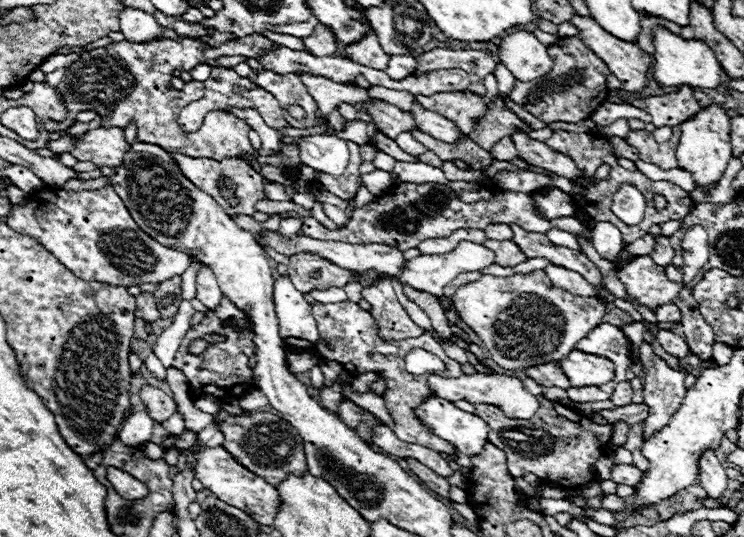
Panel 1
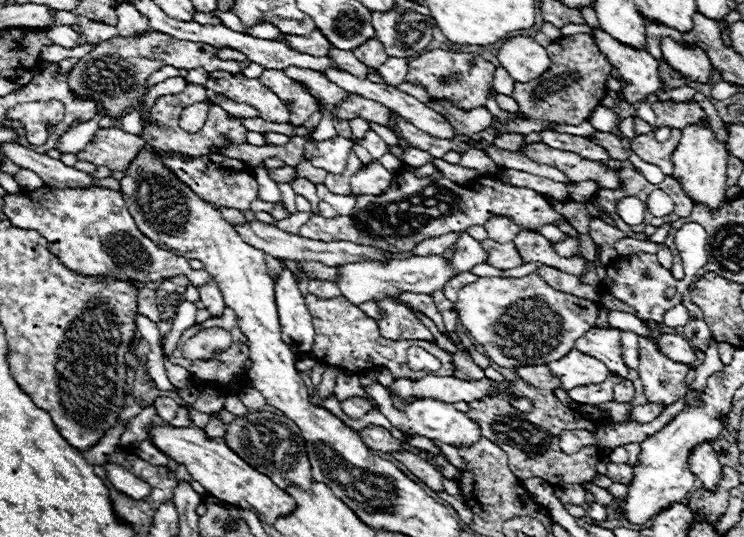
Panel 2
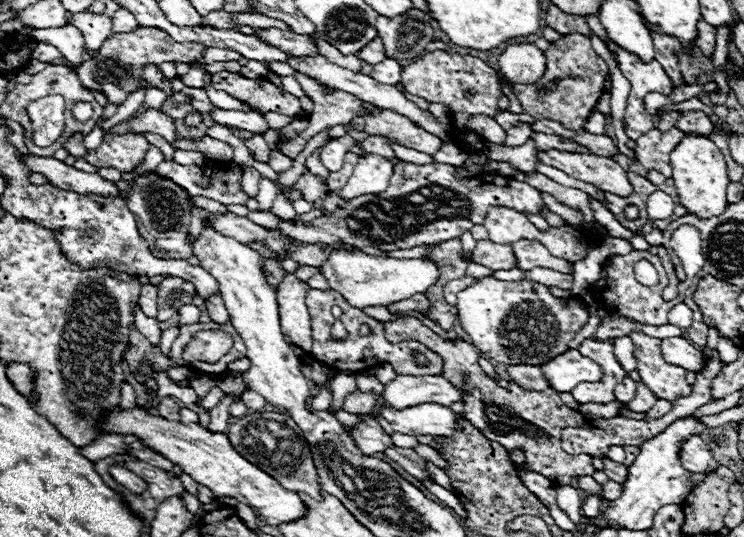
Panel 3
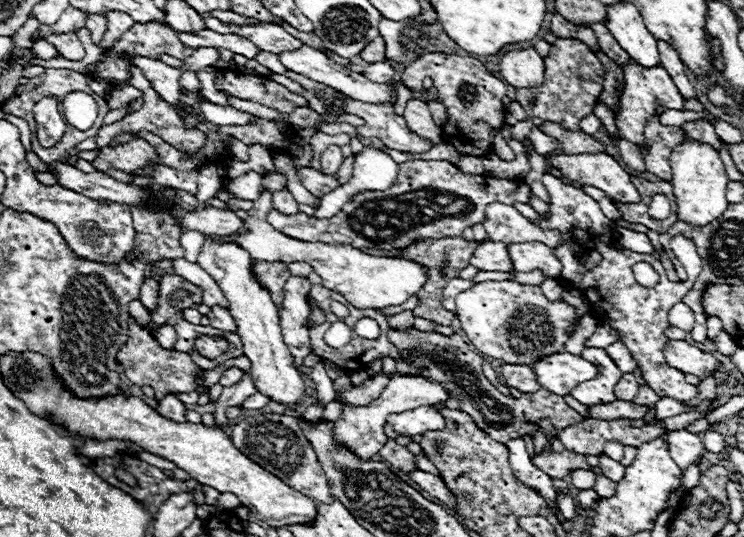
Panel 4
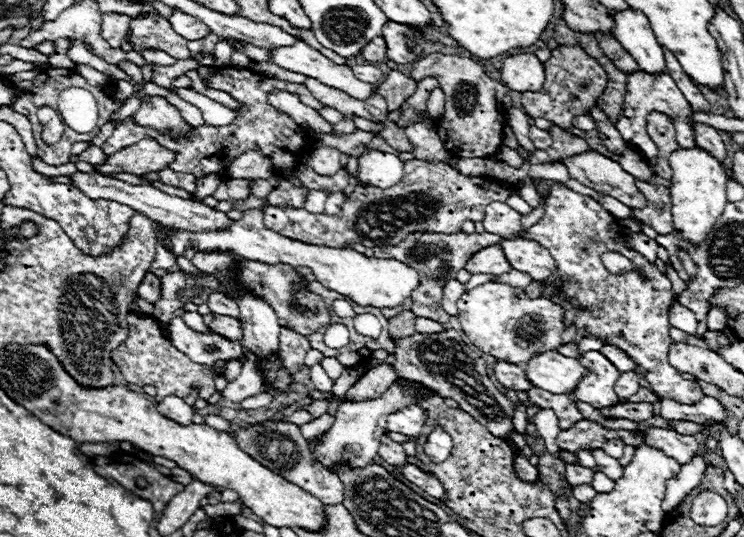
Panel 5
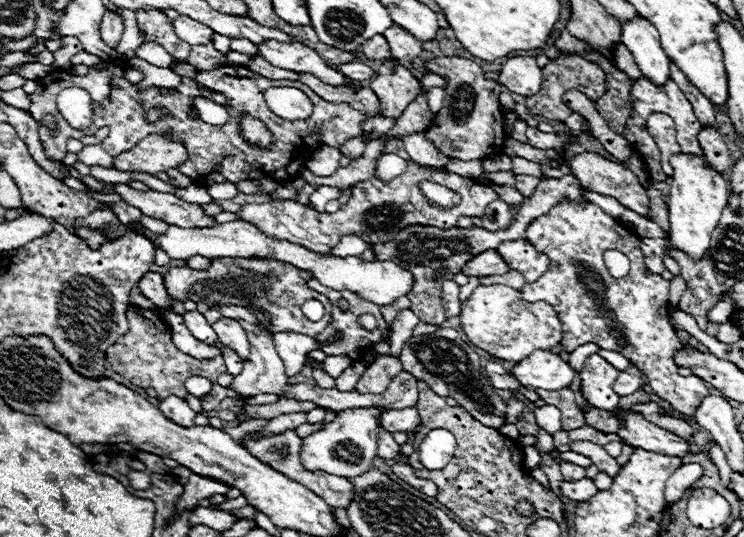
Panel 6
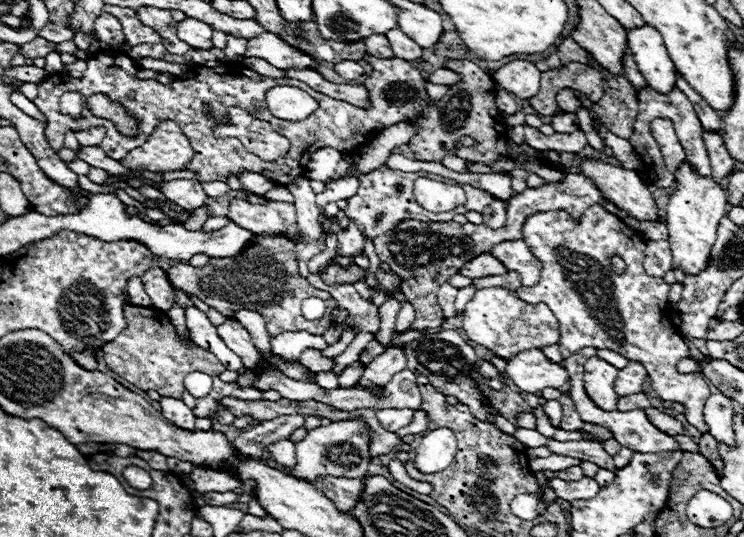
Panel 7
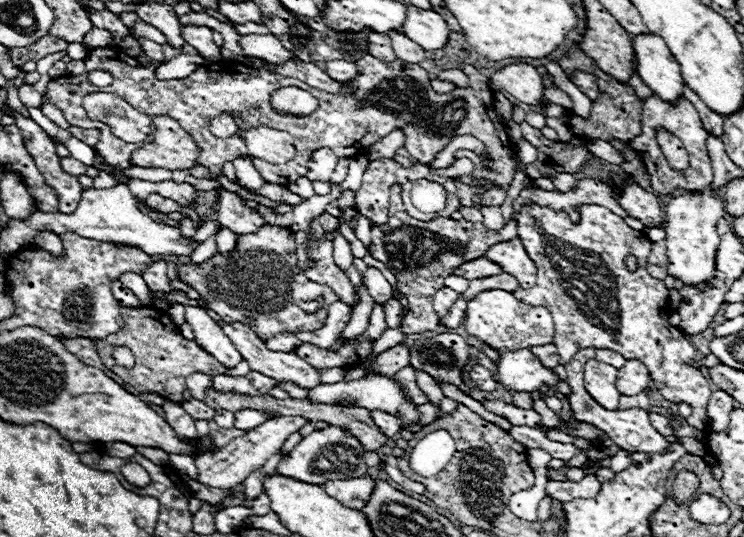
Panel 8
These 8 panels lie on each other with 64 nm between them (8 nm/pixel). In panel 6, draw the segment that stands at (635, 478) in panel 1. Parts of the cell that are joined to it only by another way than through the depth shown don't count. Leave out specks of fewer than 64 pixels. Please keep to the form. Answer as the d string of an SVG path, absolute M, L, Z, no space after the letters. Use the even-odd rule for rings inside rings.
M572 442L572 444L570 444L570 450L582 454L582 456L586 456L586 458L590 458L590 460L600 468L600 470L608 472L612 478L618 476L618 472L620 472L620 466L616 464L616 460L614 460L614 458L612 458L612 456L610 456L602 446L598 446L598 444Z

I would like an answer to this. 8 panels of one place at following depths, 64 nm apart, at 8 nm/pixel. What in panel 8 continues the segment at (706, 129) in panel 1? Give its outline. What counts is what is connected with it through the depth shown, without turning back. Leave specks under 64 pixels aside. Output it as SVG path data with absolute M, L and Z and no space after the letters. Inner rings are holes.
M710 186L700 192L688 192L674 196L666 206L666 246L668 246L668 274L682 280L688 286L712 280L716 270L716 250L720 236L716 234L716 222L724 218L724 204L714 196Z

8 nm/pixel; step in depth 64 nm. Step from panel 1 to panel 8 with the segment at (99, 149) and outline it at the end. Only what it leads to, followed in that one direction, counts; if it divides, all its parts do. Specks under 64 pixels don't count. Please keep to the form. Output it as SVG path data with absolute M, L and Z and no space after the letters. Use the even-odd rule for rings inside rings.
M156 116L152 142L132 152L132 164L140 168L188 170L194 168L200 148L194 138L172 118Z

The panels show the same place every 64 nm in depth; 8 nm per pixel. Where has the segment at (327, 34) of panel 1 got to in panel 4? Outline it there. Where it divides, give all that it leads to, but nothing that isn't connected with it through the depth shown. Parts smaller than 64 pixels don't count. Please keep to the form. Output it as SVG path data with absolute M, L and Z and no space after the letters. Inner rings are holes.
M200 14L206 28L220 32L220 34L236 34L242 38L252 40L260 50L268 50L274 54L280 54L282 50L296 50L302 46L302 42L294 36L290 36L282 26L278 24L248 24L248 26L228 26L220 22L218 18L210 14Z

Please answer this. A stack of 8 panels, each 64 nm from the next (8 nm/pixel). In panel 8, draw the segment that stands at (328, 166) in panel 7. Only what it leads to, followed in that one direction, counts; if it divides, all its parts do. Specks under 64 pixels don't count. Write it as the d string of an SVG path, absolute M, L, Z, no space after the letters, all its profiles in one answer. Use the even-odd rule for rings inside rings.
M318 148L312 152L312 158L308 162L308 180L320 180L320 182L330 182L330 176L334 172L334 166L338 162L338 156L330 148Z

